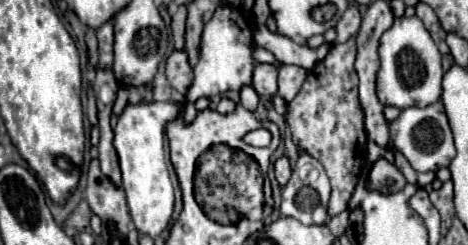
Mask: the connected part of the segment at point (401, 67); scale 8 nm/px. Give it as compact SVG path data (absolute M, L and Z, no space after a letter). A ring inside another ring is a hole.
M399 17L379 41L381 67L377 71L377 97L383 107L427 107L441 97L441 53L419 17Z

